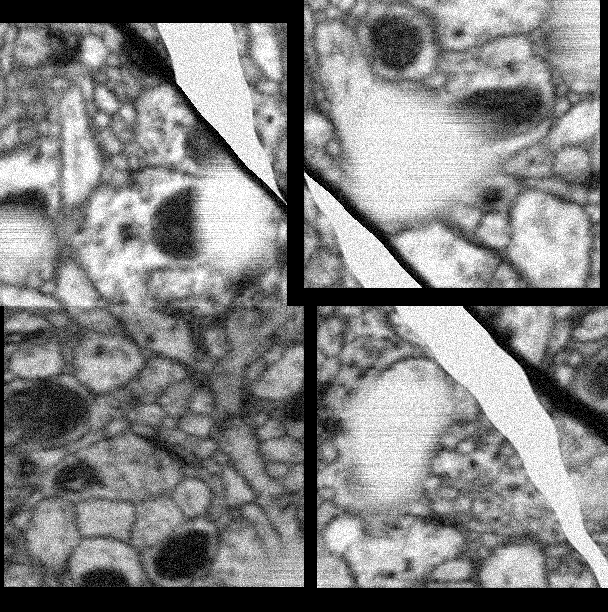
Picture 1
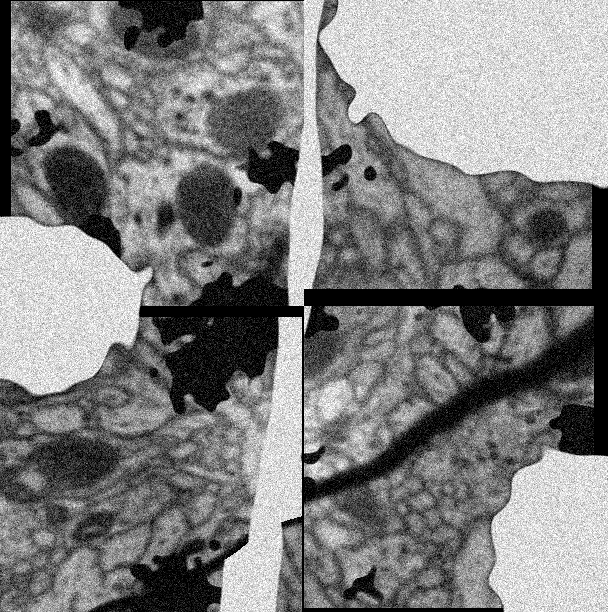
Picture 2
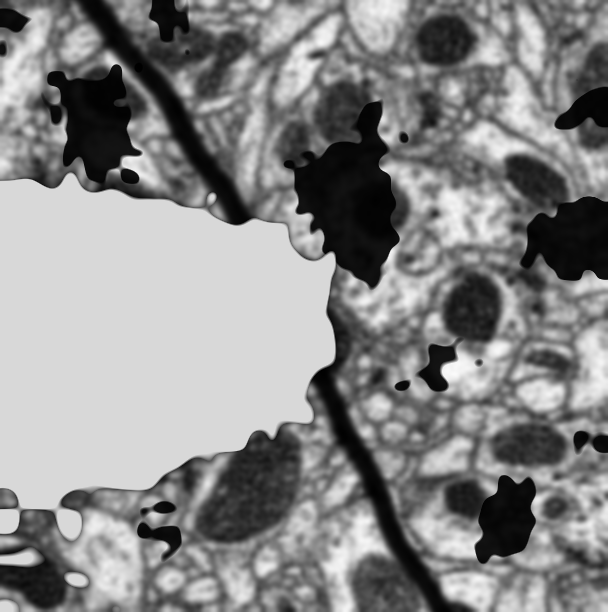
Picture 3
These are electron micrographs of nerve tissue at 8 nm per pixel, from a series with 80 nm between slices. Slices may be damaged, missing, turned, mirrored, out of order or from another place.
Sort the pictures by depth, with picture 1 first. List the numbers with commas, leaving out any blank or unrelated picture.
1, 2, 3

